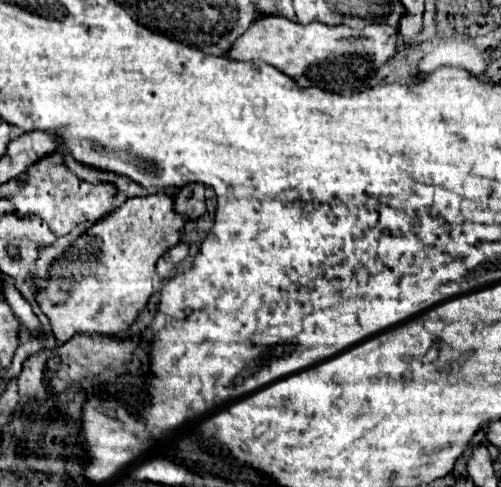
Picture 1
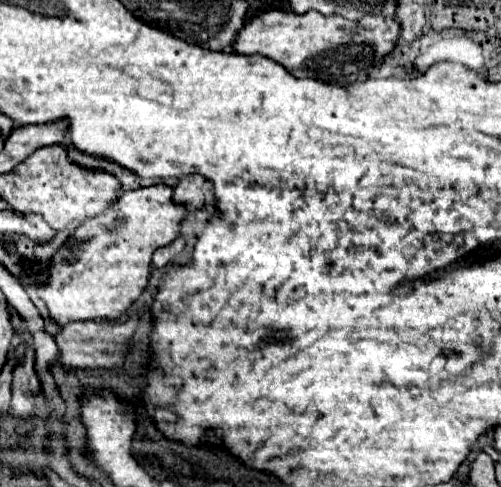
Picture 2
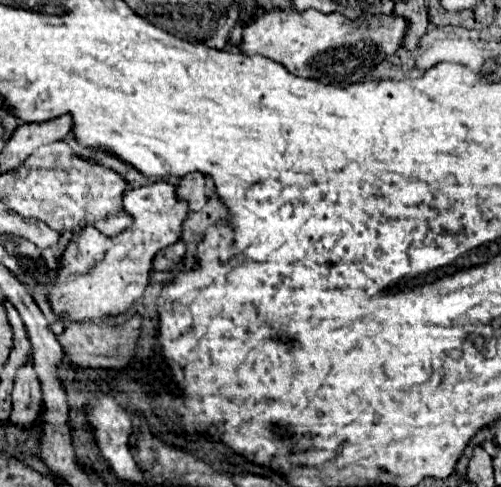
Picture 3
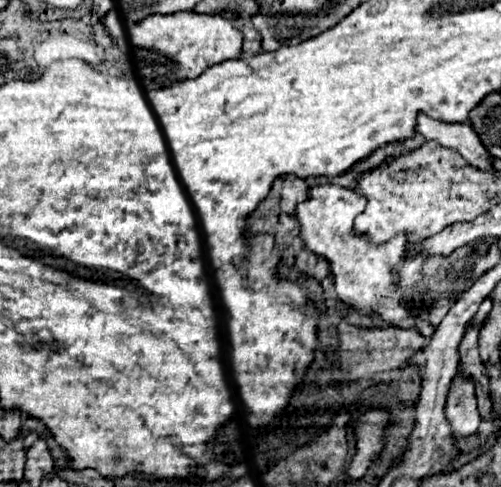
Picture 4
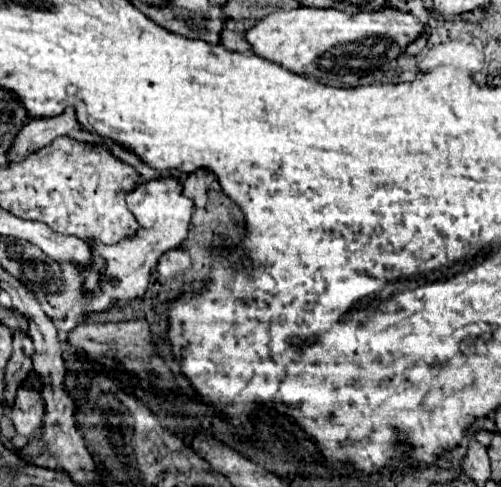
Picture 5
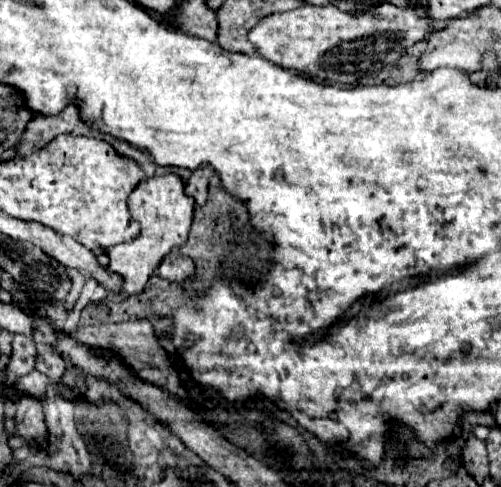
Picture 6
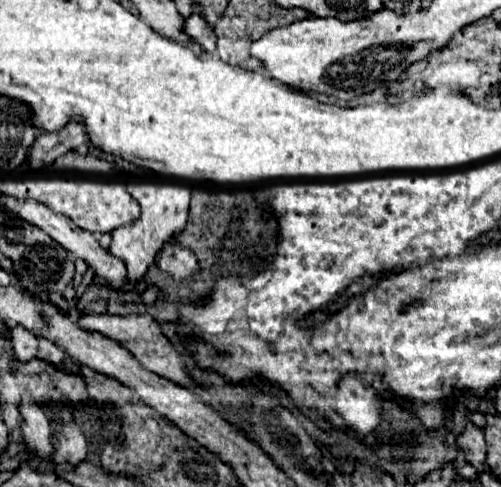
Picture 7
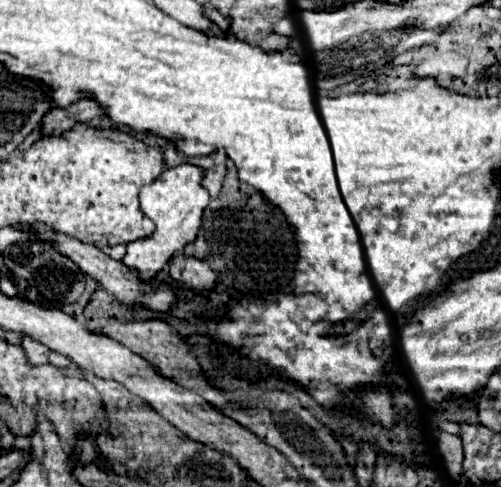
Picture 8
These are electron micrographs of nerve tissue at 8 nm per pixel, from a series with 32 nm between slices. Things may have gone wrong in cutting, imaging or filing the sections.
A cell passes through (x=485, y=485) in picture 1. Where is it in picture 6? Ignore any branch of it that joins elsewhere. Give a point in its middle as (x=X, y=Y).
(x=474, y=459)

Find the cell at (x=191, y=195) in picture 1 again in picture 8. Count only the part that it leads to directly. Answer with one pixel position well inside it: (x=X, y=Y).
(x=213, y=180)

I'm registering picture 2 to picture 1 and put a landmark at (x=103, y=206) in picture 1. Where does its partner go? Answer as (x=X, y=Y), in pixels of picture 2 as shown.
(x=99, y=198)

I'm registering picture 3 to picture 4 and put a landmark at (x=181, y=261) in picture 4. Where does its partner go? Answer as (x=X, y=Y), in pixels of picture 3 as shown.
(x=340, y=267)

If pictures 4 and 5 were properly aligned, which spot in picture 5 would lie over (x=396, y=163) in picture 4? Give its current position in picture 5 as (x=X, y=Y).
(x=95, y=160)

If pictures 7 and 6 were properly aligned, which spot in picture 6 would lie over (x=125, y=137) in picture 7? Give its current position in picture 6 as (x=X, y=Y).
(x=124, y=116)

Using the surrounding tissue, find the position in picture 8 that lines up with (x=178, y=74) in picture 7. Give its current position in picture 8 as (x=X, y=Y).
(x=190, y=56)

